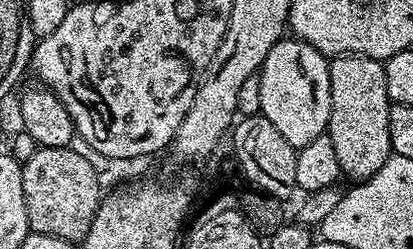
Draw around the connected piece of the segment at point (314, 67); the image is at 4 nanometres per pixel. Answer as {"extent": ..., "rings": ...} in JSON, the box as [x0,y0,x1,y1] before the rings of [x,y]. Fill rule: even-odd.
{"extent":[258,37,330,149],"rings":[[[285,37],[276,42],[266,53],[266,61],[258,72],[262,85],[262,105],[260,114],[290,141],[290,145],[297,149],[310,145],[314,137],[325,134],[330,121],[330,73],[328,72],[329,60],[318,49],[314,49],[303,39]]]}

